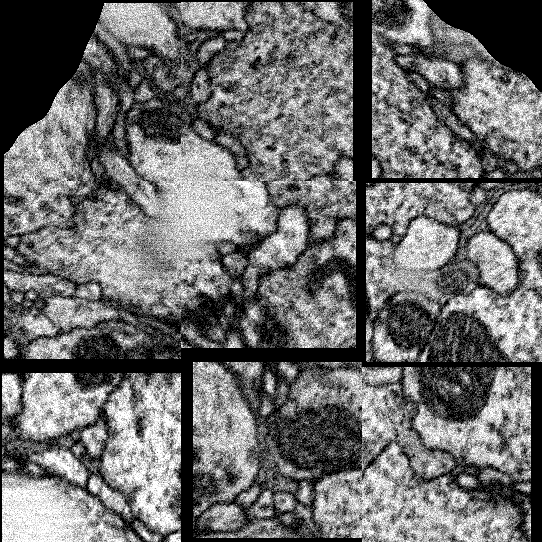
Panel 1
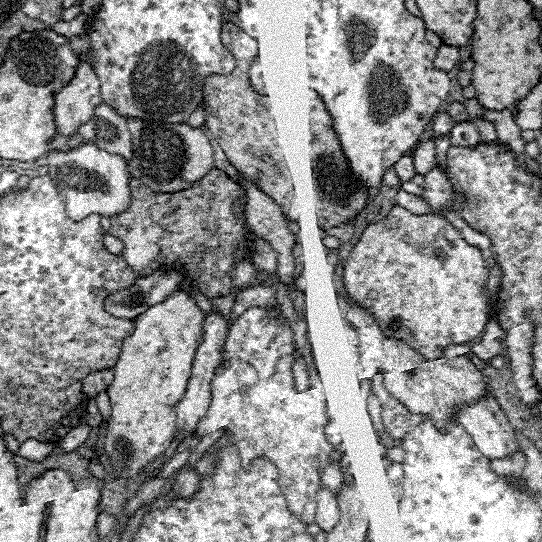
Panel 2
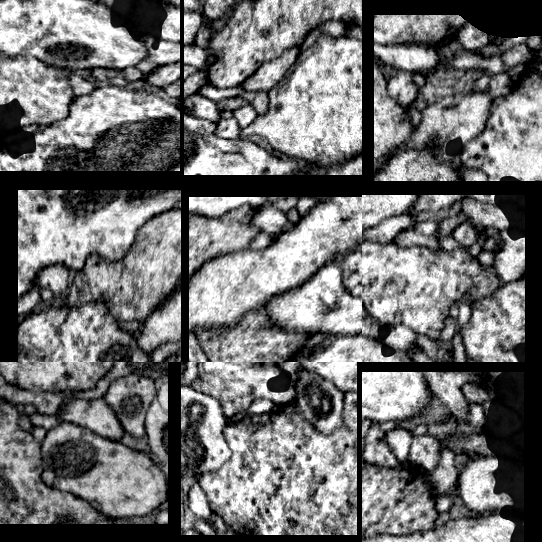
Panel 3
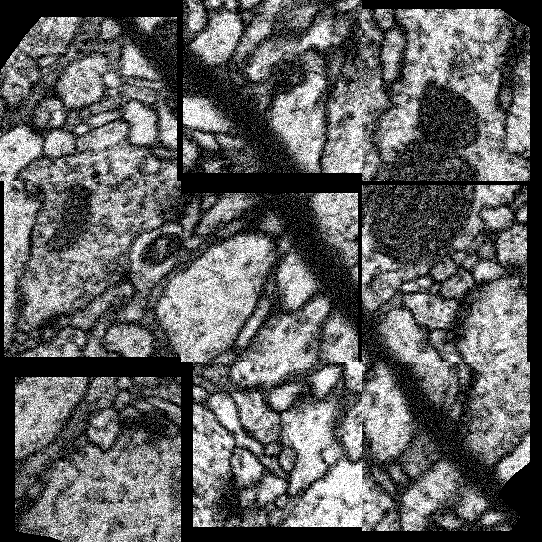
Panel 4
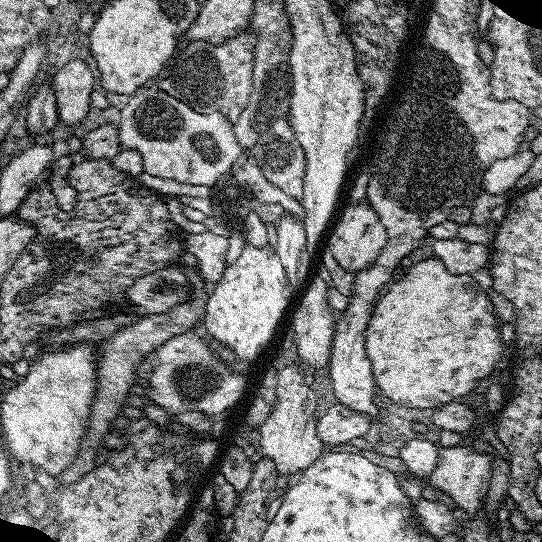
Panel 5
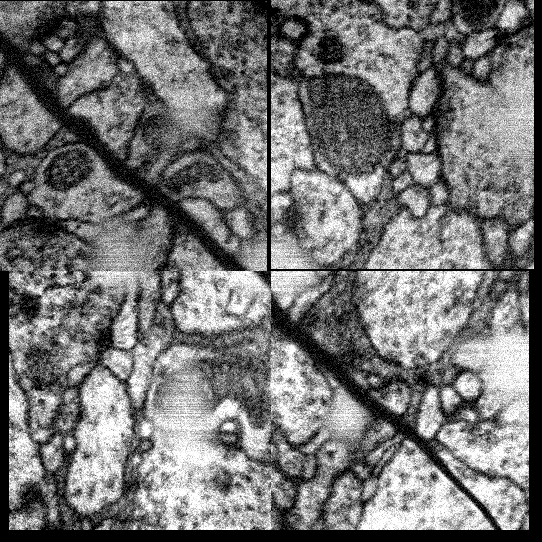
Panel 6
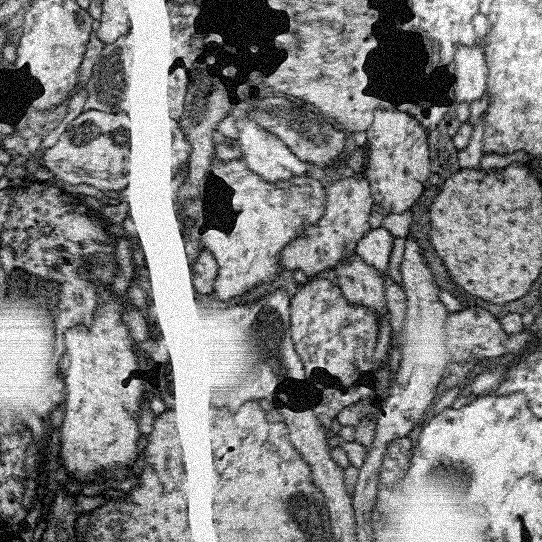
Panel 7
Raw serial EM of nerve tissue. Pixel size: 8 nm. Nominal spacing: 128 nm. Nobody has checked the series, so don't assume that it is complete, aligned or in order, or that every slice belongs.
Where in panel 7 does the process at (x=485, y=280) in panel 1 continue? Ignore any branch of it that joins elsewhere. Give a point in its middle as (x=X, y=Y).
(x=118, y=12)

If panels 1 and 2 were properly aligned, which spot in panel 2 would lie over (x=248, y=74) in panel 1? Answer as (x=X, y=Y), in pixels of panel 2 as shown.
(x=31, y=411)

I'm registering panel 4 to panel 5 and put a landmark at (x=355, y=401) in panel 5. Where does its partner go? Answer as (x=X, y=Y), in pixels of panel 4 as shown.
(x=380, y=392)

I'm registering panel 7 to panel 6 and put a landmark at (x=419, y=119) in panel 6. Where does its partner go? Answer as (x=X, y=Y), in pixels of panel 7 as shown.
(x=484, y=74)

